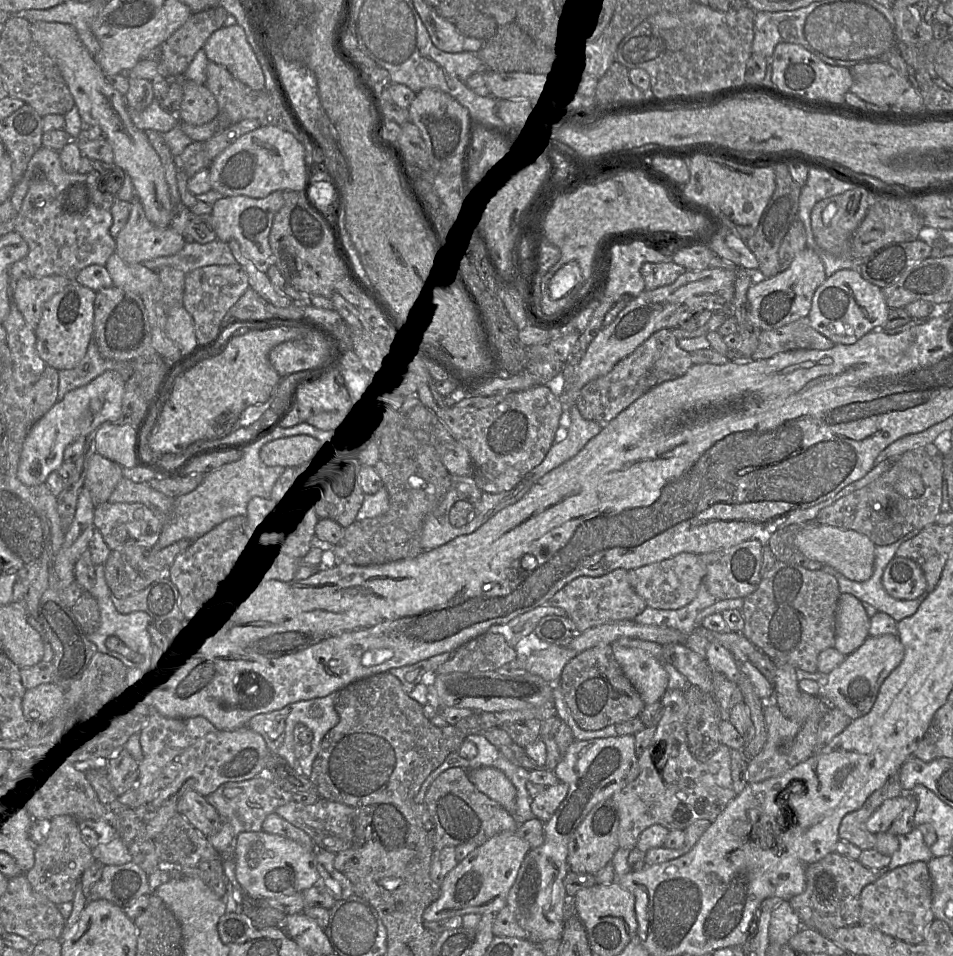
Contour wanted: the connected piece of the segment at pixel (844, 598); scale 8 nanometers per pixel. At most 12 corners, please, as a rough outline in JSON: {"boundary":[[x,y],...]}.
{"boundary":[[841,593],[834,648],[848,656],[869,637],[862,602]]}

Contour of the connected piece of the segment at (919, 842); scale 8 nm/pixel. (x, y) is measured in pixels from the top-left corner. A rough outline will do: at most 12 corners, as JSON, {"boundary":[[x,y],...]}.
{"boundary":[[916,827],[898,835],[888,870],[933,857]]}

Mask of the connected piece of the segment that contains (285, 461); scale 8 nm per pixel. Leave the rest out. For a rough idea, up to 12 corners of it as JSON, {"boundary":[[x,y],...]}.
{"boundary":[[294,435],[265,444],[267,466],[296,468],[313,457],[322,442]]}

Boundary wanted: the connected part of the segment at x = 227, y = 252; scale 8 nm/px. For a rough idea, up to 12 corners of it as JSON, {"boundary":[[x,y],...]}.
{"boundary":[[186,240],[178,253],[142,264],[169,266],[187,274],[237,261],[228,243]]}

